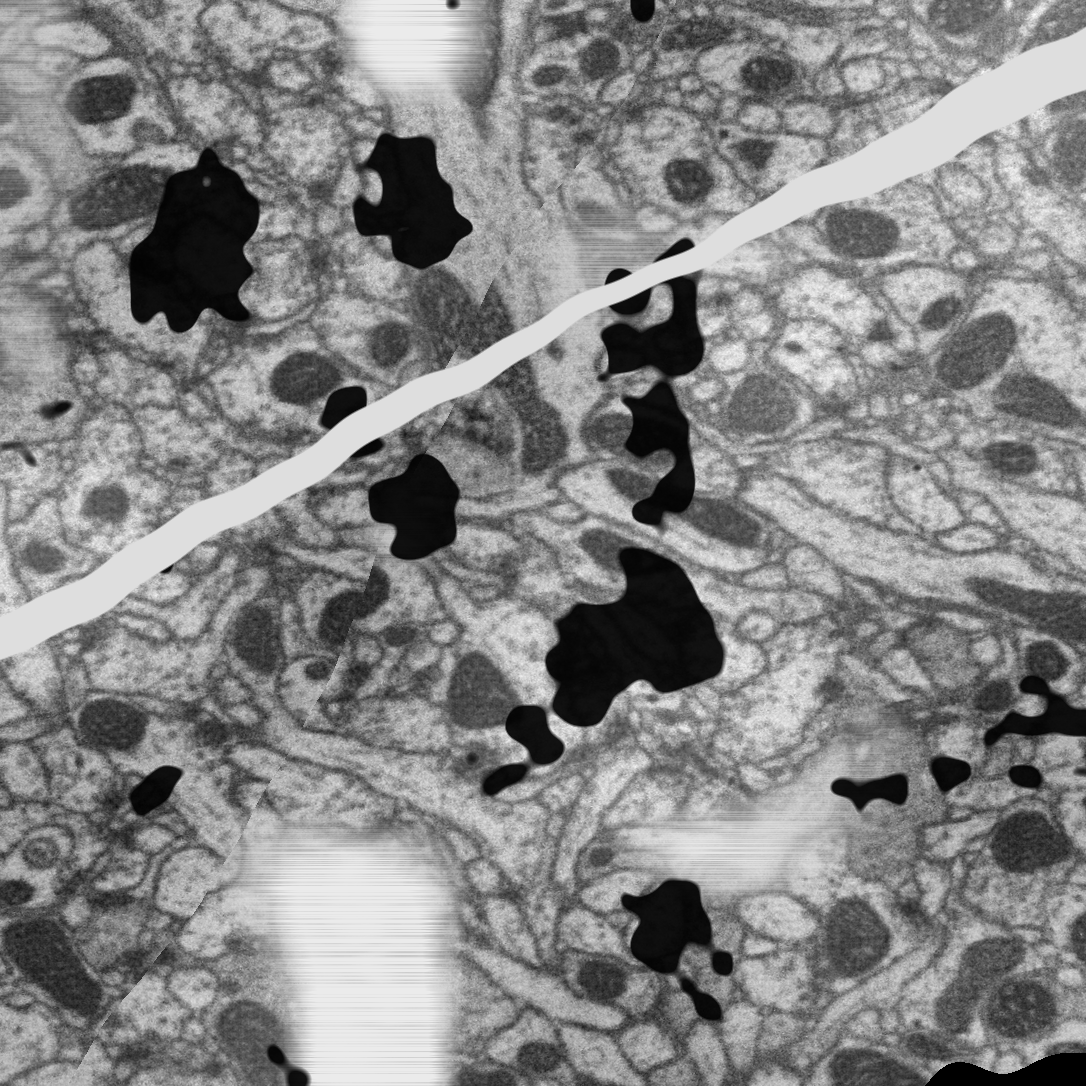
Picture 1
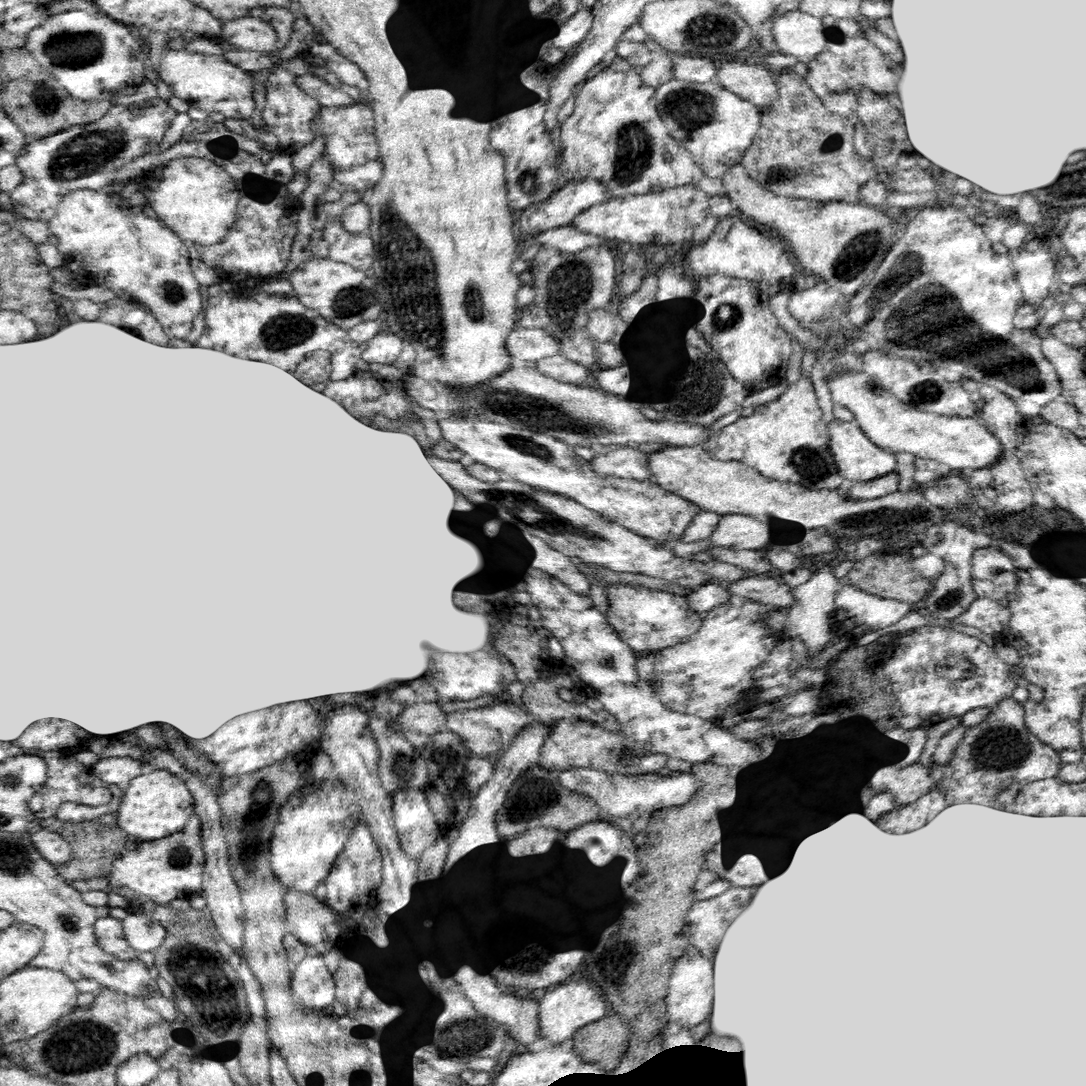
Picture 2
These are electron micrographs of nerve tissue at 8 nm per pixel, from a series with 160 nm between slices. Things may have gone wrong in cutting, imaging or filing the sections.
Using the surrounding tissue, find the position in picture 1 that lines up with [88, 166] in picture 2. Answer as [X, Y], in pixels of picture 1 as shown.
[104, 218]

